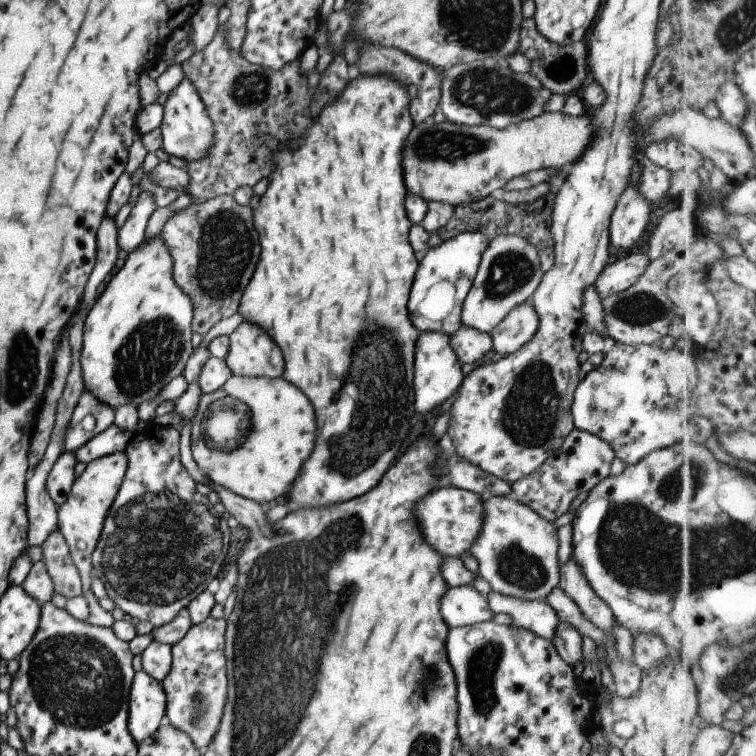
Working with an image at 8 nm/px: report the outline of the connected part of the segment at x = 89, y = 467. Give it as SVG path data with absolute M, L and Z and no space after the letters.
M123 451L114 452L92 460L92 462L86 465L86 470L74 479L68 500L58 507L57 529L64 534L68 548L70 548L71 558L79 570L82 595L86 599L88 609L90 610L90 623L103 628L111 628L115 620L110 612L105 611L100 606L91 589L93 568L91 556L100 540L104 520L106 520L106 516L108 516L116 496L118 496L120 485L124 482L124 475L127 470L128 456Z

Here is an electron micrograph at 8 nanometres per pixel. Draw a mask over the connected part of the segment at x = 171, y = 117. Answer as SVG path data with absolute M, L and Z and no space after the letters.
M185 77L172 92L169 92L168 100L163 106L163 121L160 126L162 150L168 156L182 158L188 163L208 159L210 146L214 144L214 122L192 82Z

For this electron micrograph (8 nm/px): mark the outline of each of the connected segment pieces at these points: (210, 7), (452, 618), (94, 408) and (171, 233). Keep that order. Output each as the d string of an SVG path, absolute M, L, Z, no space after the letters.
M216 2L201 5L196 14L191 18L191 32L189 40L192 41L195 52L202 52L214 38L218 24L220 4Z
M473 586L448 588L448 592L440 600L440 612L450 628L492 621L495 614L490 610L486 597Z
M84 390L72 413L70 426L66 430L64 451L78 450L88 440L110 428L114 422L115 411L112 406L100 402L92 392Z
M217 196L203 203L190 204L185 210L178 210L162 226L159 236L162 236L173 259L174 282L194 304L191 331L204 336L222 318L236 314L244 290L257 267L261 246L258 231L253 223L253 209L250 206L240 206L233 196Z

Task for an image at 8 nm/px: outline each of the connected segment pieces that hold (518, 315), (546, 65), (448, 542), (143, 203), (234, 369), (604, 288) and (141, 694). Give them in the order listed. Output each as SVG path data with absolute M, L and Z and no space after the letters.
M532 300L513 308L510 314L490 332L492 338L492 350L494 353L506 356L516 352L524 344L532 340L532 336L538 332L538 314L534 310Z
M533 17L523 18L520 28L520 40L517 51L520 51L530 60L530 74L534 75L553 94L568 96L578 92L588 79L589 67L587 64L588 48L582 42L561 45L546 40L538 29Z
M443 484L438 490L428 492L424 498L420 498L414 506L414 518L418 522L418 528L424 536L424 540L436 548L440 554L446 557L459 558L464 552L468 552L476 538L480 536L480 530L484 526L484 499L480 494L467 491L451 484Z
M141 192L136 206L131 209L124 225L117 230L117 243L120 250L132 252L144 242L146 224L157 206L151 192Z
M241 323L229 338L230 352L225 361L232 374L270 378L284 374L282 351L256 324Z
M628 253L621 256L618 261L606 265L602 274L596 278L596 294L600 298L606 298L630 288L644 274L648 264L650 258L646 253Z
M144 670L135 672L131 684L128 730L137 743L152 737L165 717L166 697L163 686Z

